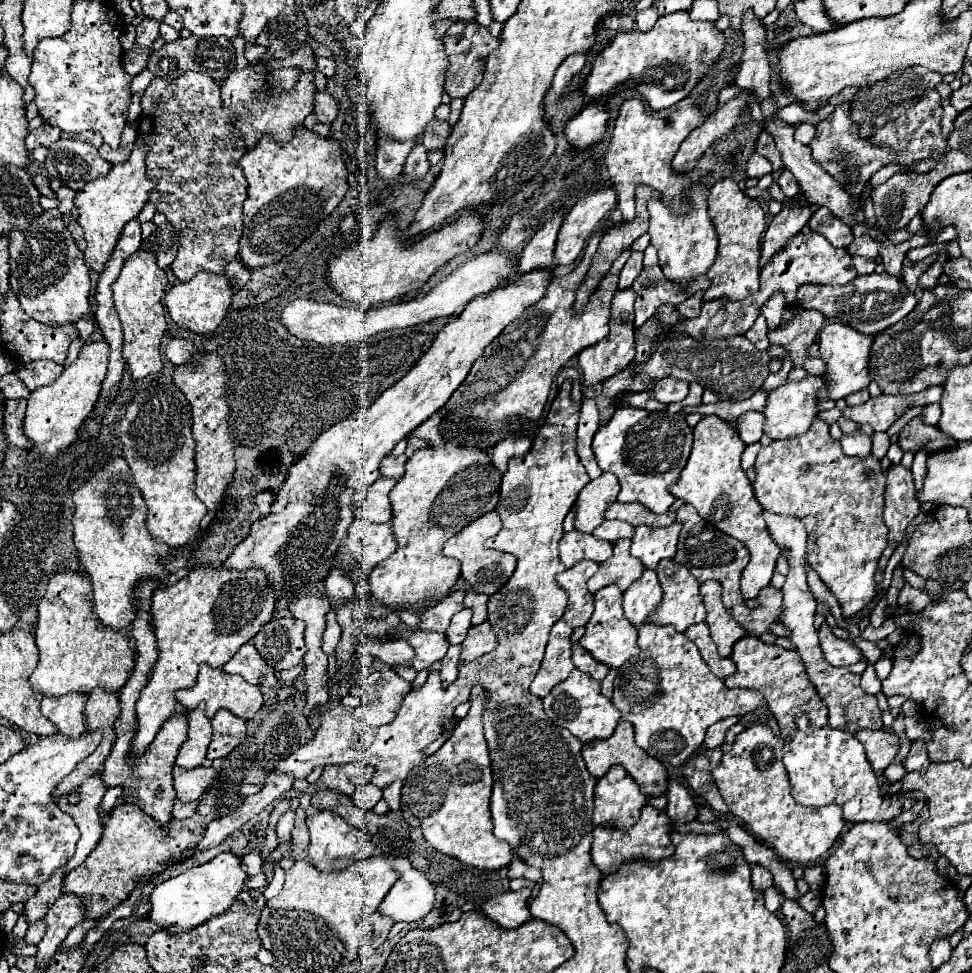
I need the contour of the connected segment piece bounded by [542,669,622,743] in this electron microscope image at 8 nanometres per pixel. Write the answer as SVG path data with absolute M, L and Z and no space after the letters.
M574 669L572 675L564 683L556 685L552 693L542 701L544 701L546 715L560 727L566 727L582 743L608 739L622 717L620 711L612 705L612 701L600 693L600 683L594 679L588 679L588 675L584 675L580 669Z

